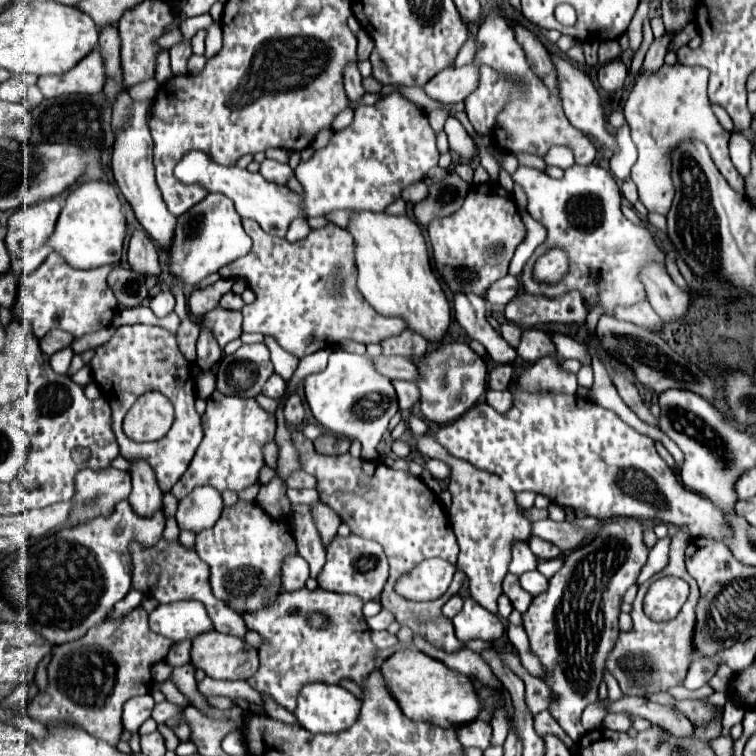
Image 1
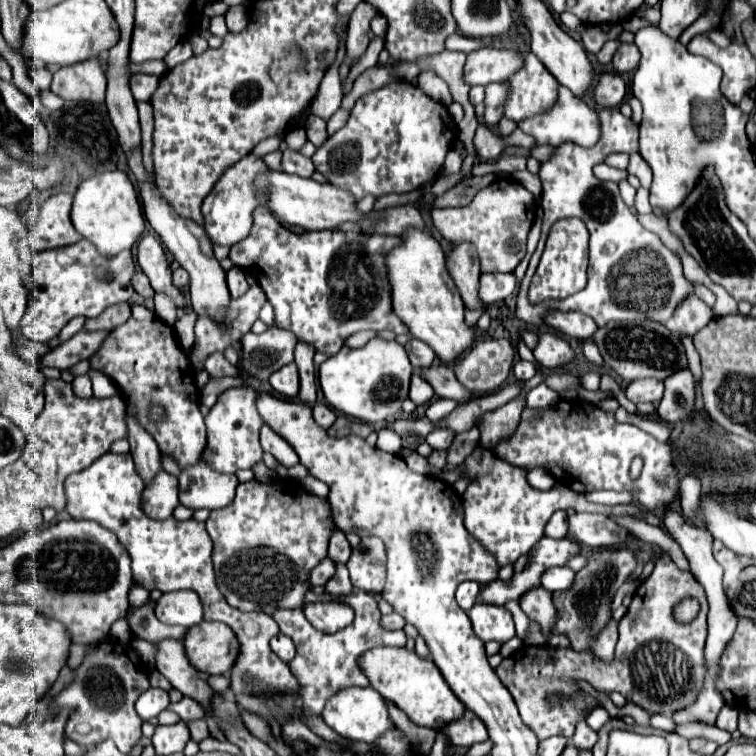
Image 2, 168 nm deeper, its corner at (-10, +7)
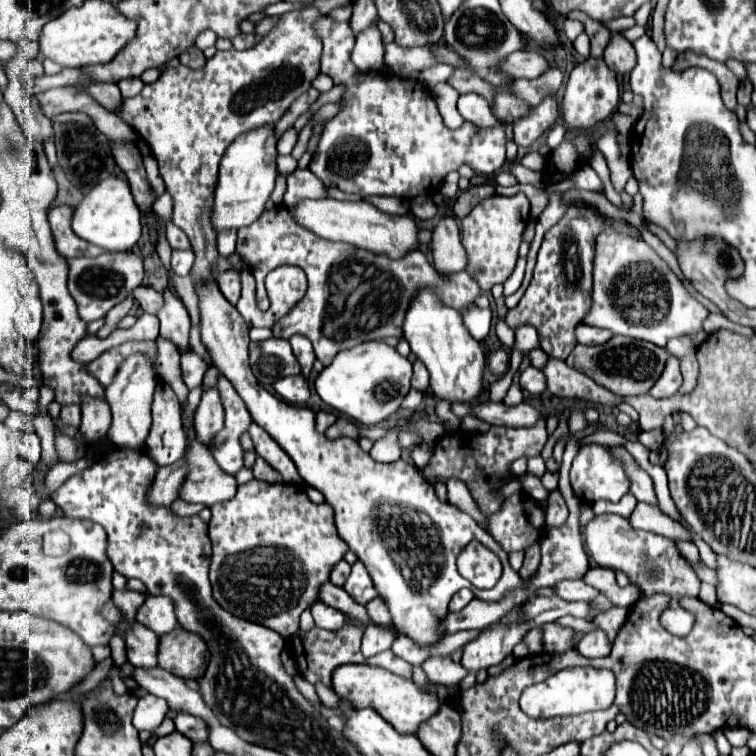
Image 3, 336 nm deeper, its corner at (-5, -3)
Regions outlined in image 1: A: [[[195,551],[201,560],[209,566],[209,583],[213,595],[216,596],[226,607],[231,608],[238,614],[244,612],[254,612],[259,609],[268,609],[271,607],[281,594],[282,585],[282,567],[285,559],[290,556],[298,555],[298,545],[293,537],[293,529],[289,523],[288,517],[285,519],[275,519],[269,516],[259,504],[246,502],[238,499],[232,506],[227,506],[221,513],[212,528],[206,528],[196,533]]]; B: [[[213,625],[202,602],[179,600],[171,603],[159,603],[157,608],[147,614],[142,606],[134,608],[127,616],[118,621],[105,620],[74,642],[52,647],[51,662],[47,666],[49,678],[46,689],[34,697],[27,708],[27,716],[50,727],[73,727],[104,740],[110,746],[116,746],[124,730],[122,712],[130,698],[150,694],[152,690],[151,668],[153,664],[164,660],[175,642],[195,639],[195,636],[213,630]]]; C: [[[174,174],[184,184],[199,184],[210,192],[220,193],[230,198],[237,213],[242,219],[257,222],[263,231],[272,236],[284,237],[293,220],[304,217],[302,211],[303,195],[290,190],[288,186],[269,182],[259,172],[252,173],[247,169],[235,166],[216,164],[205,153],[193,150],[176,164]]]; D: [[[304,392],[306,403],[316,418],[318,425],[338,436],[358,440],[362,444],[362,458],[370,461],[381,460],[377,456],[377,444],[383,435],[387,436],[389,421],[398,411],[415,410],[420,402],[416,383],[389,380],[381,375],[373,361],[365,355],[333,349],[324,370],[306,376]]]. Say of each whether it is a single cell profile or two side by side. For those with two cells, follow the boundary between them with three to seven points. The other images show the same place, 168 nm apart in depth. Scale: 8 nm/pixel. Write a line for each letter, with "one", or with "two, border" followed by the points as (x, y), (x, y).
A: one
B: two, border (148, 614), (148, 626), (153, 631), (168, 637), (173, 642)
C: one
D: two, border (392, 381), (396, 396), (399, 410)

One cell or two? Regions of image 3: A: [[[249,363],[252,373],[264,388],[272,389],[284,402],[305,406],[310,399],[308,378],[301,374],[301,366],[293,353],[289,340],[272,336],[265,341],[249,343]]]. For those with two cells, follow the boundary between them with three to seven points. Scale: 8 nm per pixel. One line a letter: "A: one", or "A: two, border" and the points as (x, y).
A: two, border (300, 374), (282, 376), (270, 386), (271, 388)

